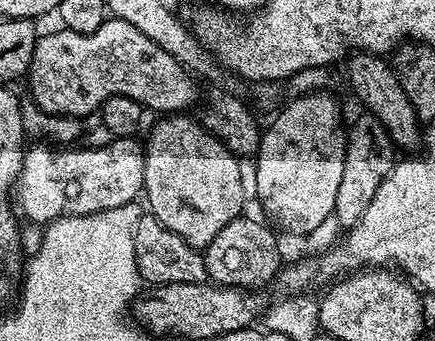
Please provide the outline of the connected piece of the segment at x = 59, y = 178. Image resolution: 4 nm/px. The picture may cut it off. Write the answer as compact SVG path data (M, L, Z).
M114 137L111 138L109 143L85 145L86 147L70 145L65 149L55 149L50 145L34 145L38 146L34 148L31 146L29 150L27 150L26 156L22 158L22 172L18 174L18 181L16 184L16 207L20 212L21 218L32 223L45 225L51 223L54 219L59 219L62 215L91 215L92 213L116 209L117 207L123 207L124 205L135 202L144 191L144 161L146 160L146 148L141 142L137 143L138 141L139 140L134 137L128 139Z

